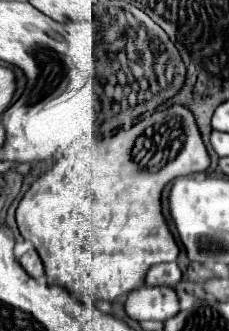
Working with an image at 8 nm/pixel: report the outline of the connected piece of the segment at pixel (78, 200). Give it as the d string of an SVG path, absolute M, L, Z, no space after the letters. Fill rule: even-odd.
M184 106L156 110L154 114L146 114L146 118L132 128L96 142L86 154L62 156L24 194L16 210L18 230L40 254L50 286L66 288L86 306L96 306L100 300L114 302L118 296L144 286L146 272L154 264L174 262L178 258L180 250L162 216L160 194L170 180L204 172L208 164L210 158L192 112Z

